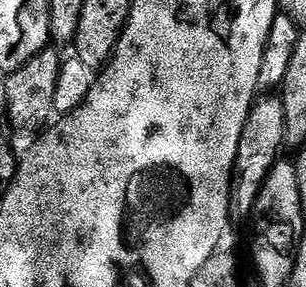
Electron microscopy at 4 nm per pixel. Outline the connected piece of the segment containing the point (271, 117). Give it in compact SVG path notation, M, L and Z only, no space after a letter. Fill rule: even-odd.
M267 95L251 107L245 127L241 131L241 143L237 147L235 172L231 182L231 208L234 216L250 218L255 212L255 204L259 198L261 187L269 175L269 171L280 160L282 149L285 149L287 128L285 127L285 111L283 102L278 96Z

